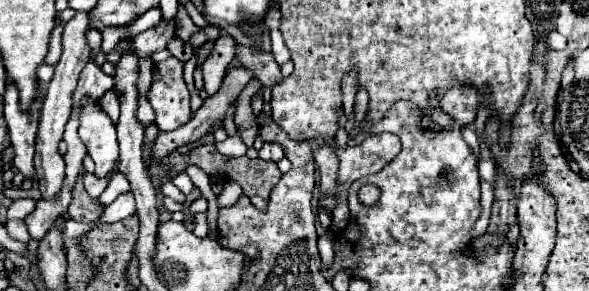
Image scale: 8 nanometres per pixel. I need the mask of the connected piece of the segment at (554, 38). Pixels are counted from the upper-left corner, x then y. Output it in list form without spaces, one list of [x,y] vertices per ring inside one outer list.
[[[550,32],[546,36],[546,46],[550,50],[564,50],[566,48],[566,38],[560,32]]]

